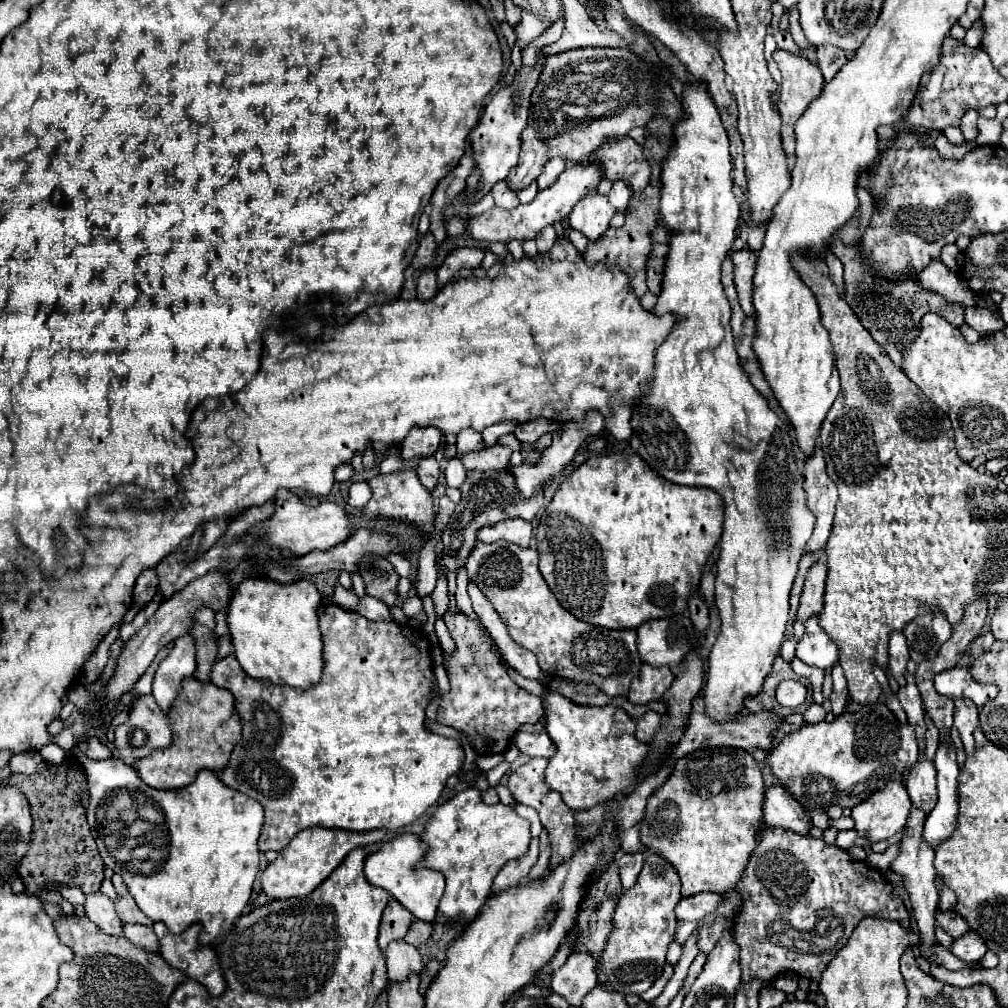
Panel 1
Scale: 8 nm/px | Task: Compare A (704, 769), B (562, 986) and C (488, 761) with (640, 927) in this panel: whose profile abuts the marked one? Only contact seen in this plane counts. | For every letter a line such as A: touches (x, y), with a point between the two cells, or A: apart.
A: touches (673, 866)
B: touches (596, 975)
C: apart

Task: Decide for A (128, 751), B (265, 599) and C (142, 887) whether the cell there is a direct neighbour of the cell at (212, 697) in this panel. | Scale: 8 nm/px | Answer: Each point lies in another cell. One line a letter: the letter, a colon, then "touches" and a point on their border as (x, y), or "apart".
A: touches (161, 748)
B: apart
C: touches (172, 789)

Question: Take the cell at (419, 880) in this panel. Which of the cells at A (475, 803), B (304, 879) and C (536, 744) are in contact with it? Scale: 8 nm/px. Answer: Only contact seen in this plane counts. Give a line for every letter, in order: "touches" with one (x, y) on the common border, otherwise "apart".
A: touches (434, 869)
B: touches (379, 845)
C: apart

